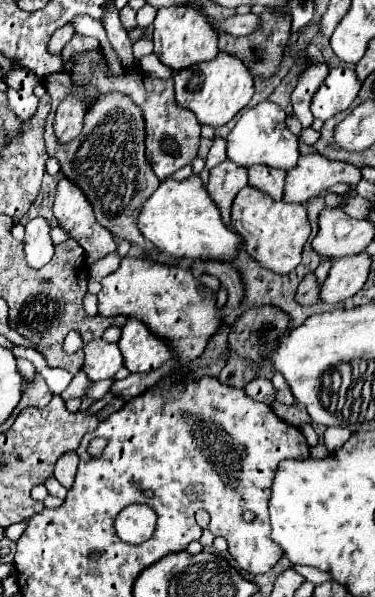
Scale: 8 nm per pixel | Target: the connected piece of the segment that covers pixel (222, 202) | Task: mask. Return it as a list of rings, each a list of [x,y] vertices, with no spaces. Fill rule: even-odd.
[[[224,161],[220,165],[216,165],[210,171],[210,179],[208,179],[208,193],[212,197],[212,201],[216,203],[216,207],[222,213],[222,221],[224,225],[228,225],[230,229],[234,229],[230,225],[230,209],[232,209],[232,201],[234,197],[240,193],[240,189],[244,189],[248,183],[248,175],[244,167],[234,165],[232,161]]]

